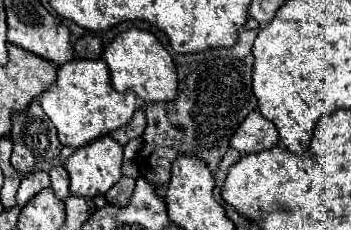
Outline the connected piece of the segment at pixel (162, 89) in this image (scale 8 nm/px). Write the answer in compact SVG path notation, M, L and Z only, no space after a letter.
M129 28L121 32L113 42L109 42L103 50L103 60L109 66L111 84L117 92L133 90L145 102L159 102L175 98L177 94L177 72L169 52L161 46L155 34L139 28Z

